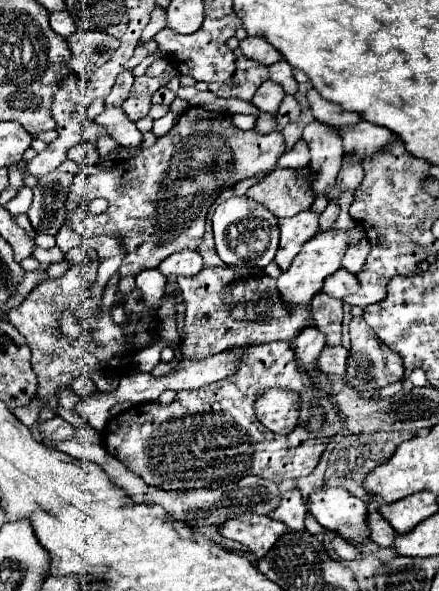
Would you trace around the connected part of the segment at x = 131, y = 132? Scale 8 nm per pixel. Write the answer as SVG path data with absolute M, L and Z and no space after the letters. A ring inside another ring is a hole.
M105 106L103 114L95 118L95 122L103 124L107 132L121 144L129 148L137 148L141 144L141 132L127 118L127 114L119 106Z

